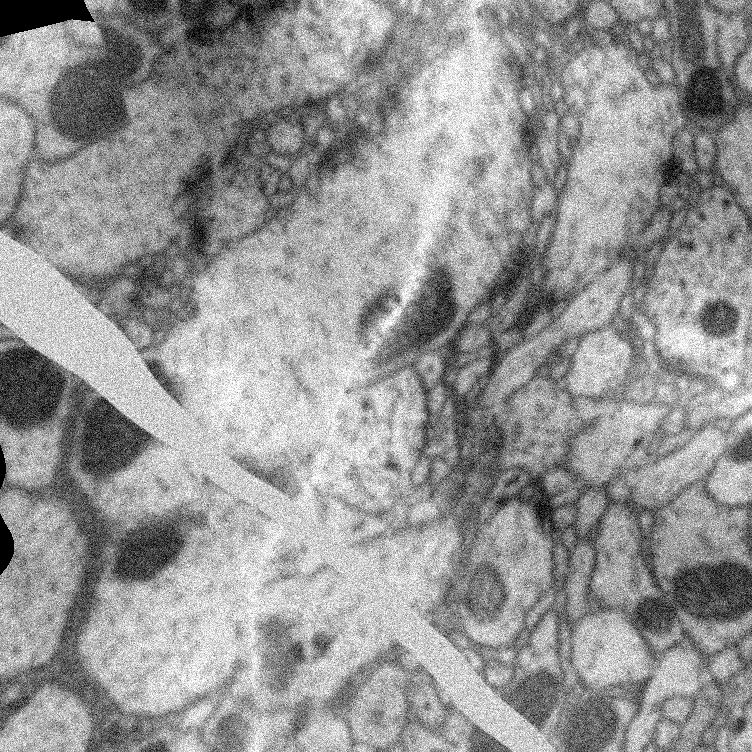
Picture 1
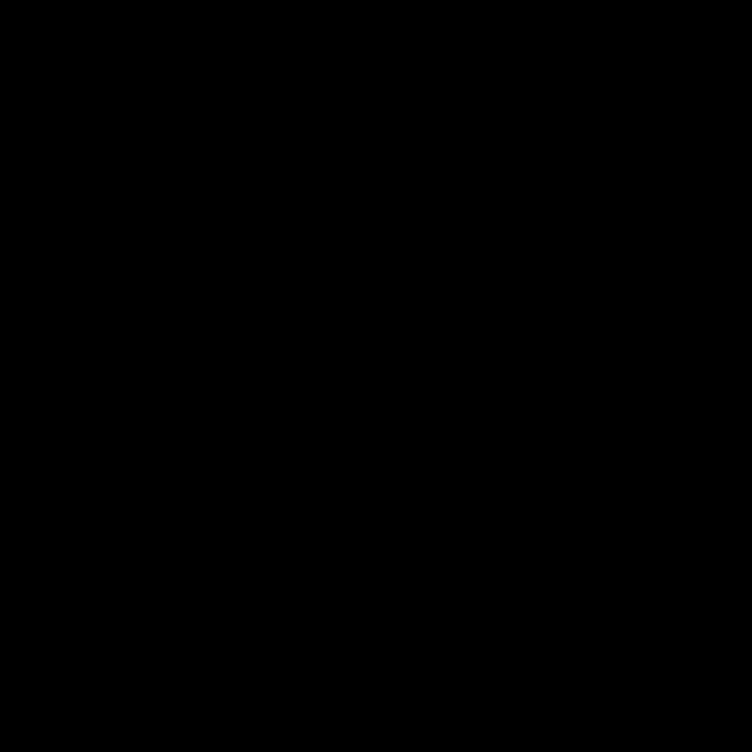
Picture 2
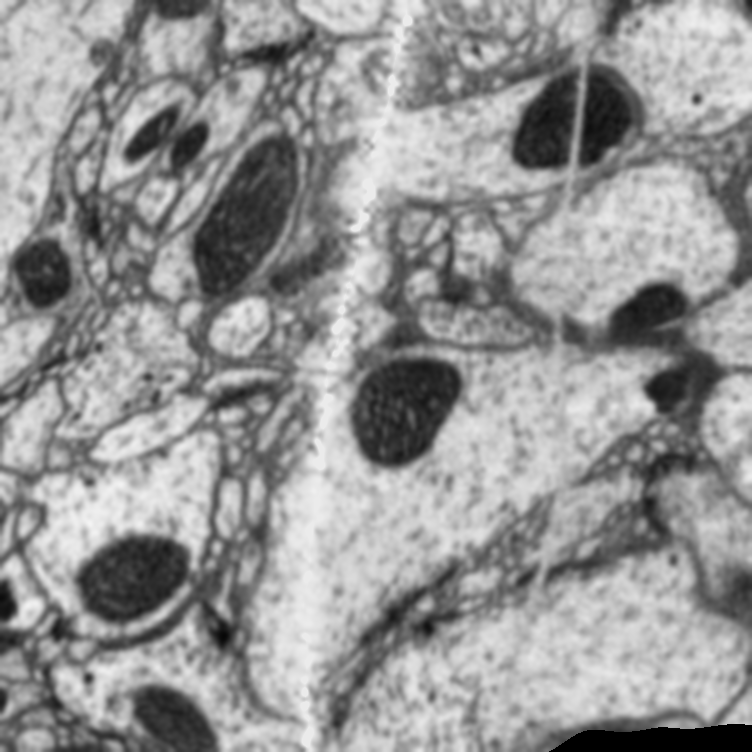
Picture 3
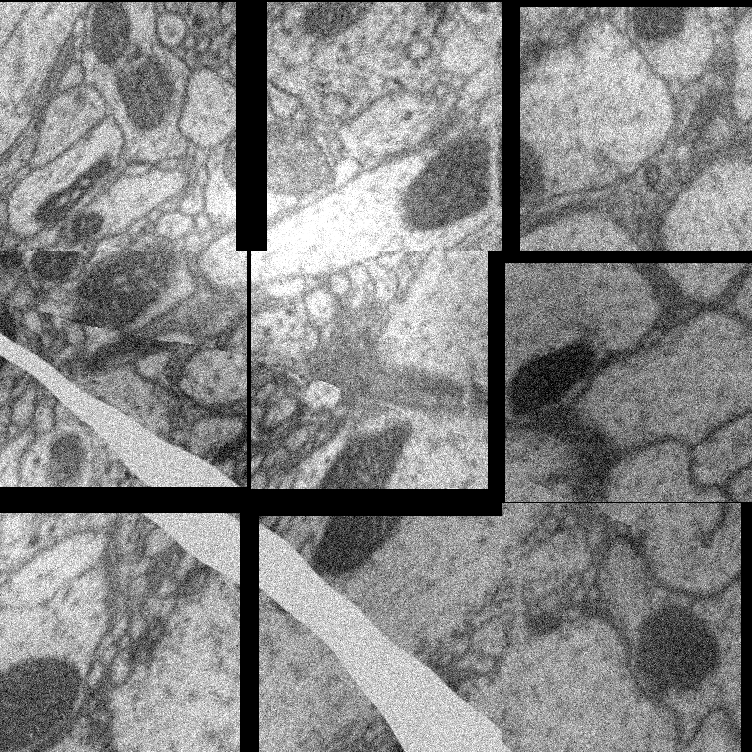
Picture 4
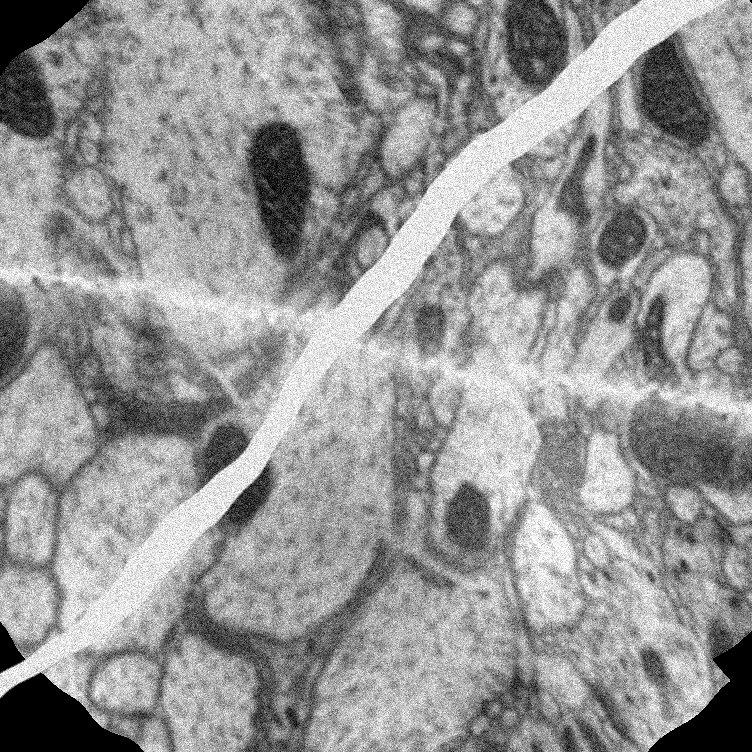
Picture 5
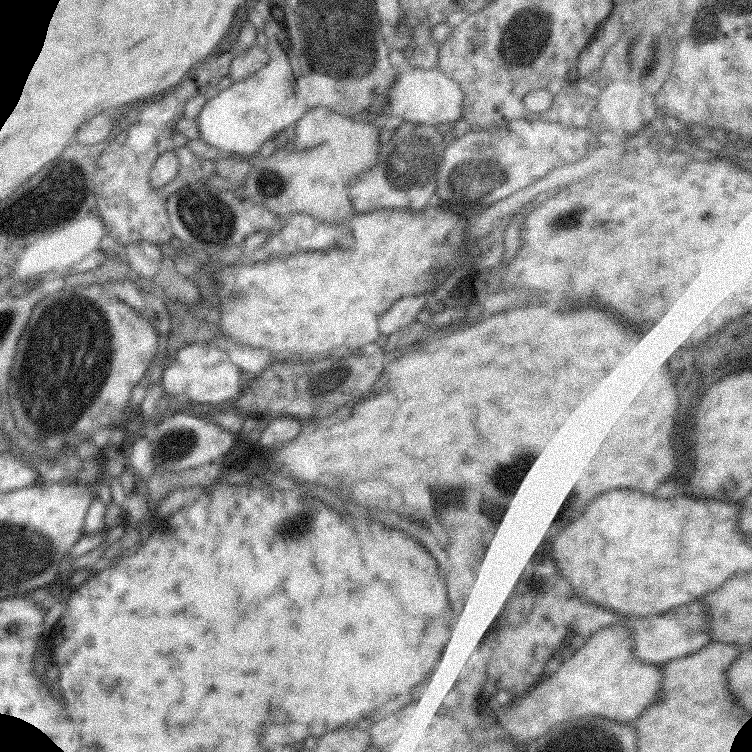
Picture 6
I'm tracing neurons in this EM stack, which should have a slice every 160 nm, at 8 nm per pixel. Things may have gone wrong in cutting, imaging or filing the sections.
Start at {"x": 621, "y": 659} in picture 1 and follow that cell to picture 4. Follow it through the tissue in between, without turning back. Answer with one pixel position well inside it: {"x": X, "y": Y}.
{"x": 213, "y": 108}

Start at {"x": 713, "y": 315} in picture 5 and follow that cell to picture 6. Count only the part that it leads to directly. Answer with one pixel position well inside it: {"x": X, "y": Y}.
{"x": 244, "y": 64}

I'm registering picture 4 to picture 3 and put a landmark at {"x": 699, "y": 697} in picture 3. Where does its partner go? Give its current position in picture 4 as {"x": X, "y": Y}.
{"x": 647, "y": 745}

